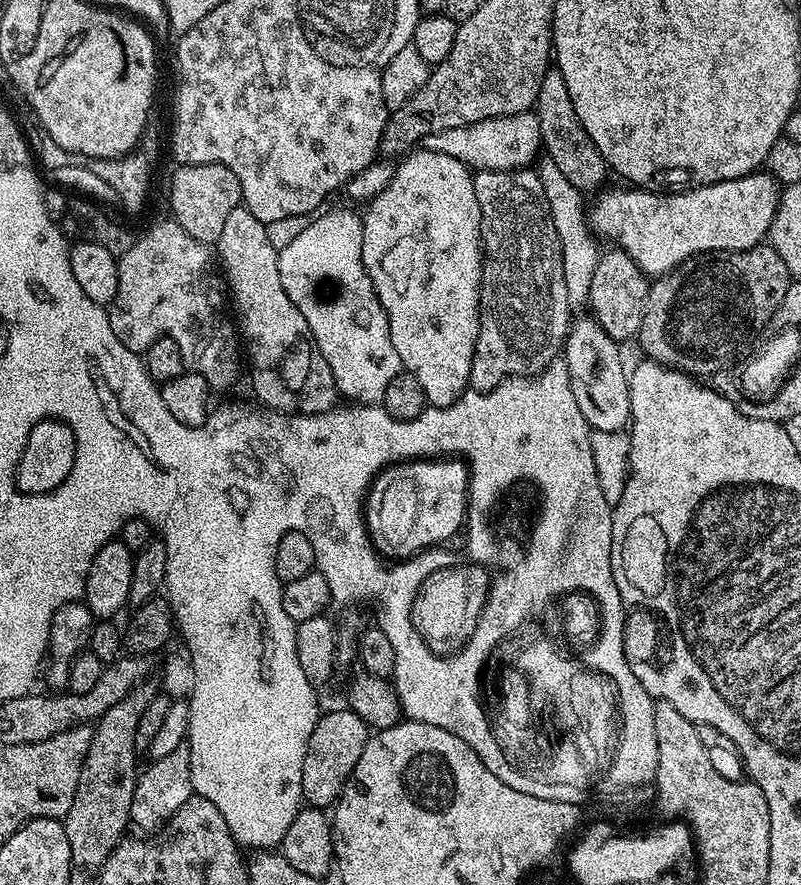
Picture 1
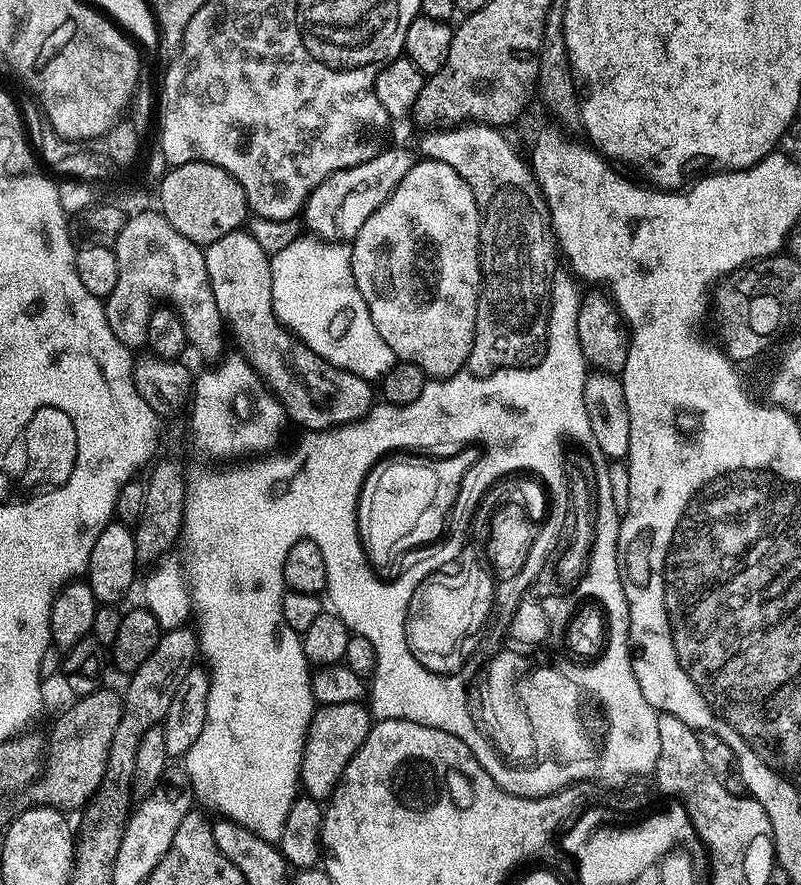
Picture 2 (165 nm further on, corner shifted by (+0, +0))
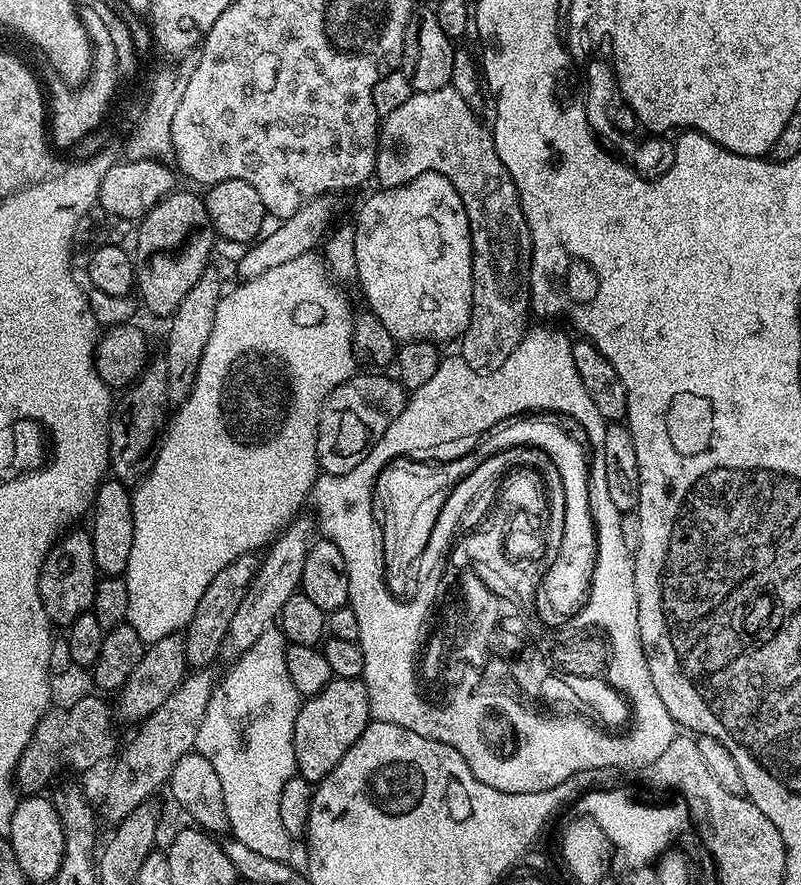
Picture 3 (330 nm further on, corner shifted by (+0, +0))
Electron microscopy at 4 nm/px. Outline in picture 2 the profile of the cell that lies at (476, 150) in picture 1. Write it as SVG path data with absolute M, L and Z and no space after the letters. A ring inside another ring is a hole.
M385 147L370 162L362 162L353 168L338 170L326 178L326 182L319 184L308 196L302 209L302 221L309 228L313 237L327 242L351 242L356 239L358 230L362 230L366 218L382 206L386 198L406 178L414 163L411 157L402 148Z

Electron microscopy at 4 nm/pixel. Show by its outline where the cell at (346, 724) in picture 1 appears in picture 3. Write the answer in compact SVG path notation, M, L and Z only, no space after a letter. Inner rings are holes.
M334 678L318 694L307 697L298 710L292 739L299 776L313 782L324 780L326 774L342 762L346 750L358 742L362 730L366 730L371 720L368 688L363 679Z

